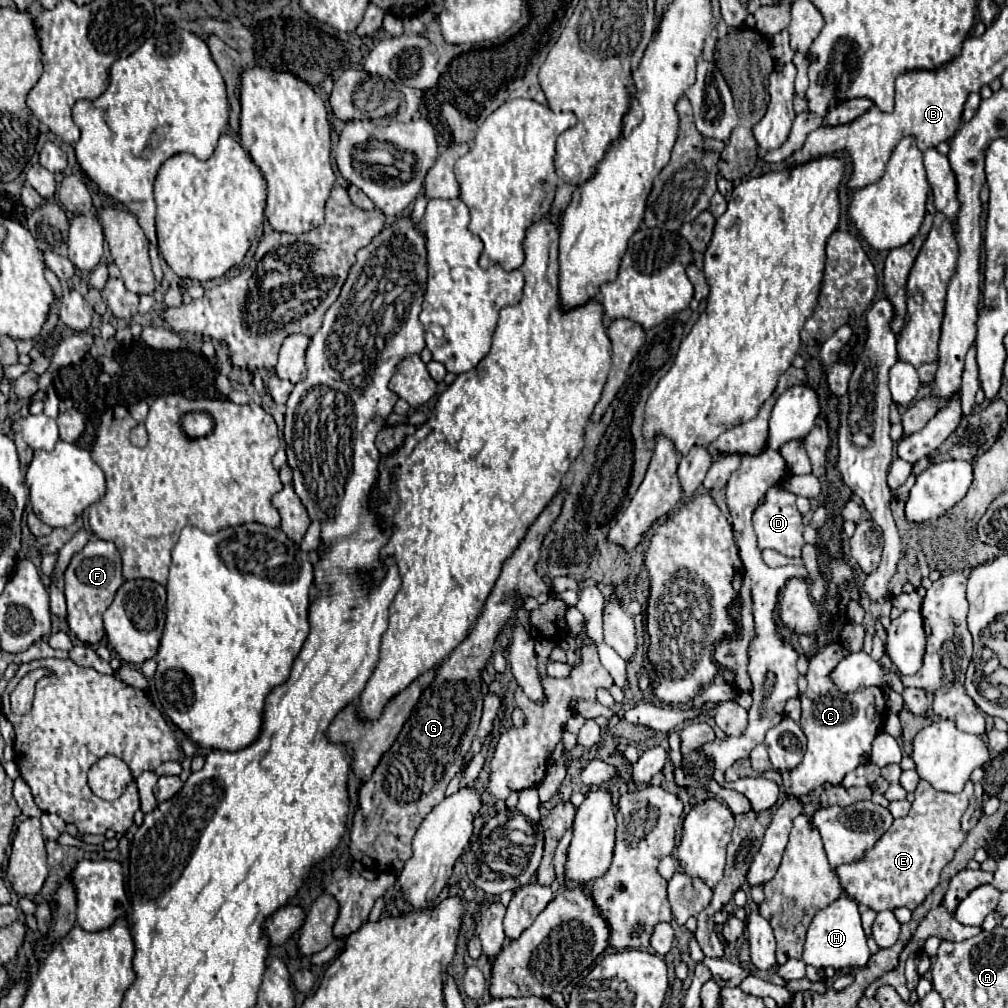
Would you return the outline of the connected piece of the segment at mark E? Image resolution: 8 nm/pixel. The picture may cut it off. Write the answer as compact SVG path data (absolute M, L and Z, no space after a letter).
M920 780L908 816L894 820L894 824L874 844L874 848L866 850L864 858L834 868L842 892L858 904L872 908L874 912L894 910L900 906L914 910L920 906L924 898L936 888L942 868L954 858L954 852L966 838L960 828L960 818L968 808L972 792L972 782L966 782L960 794L946 794Z

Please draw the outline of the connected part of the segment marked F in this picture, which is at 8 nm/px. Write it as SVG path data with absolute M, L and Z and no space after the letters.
M90 540L68 564L64 570L64 594L68 604L68 626L72 634L84 644L98 644L104 636L102 612L112 604L114 594L124 584L122 578L122 562L120 552L112 542L106 540Z

